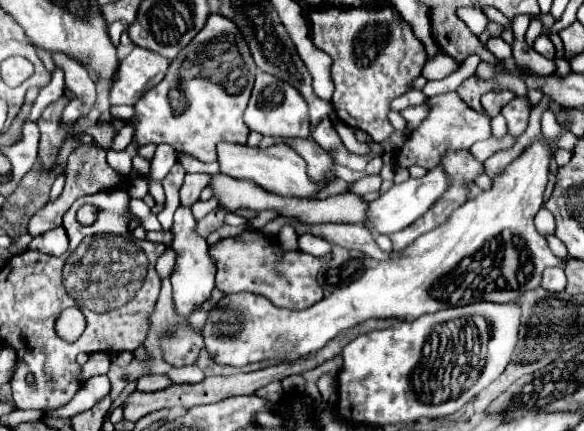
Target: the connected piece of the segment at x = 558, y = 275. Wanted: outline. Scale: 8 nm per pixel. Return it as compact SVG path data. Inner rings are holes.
M547 268L543 272L541 286L547 288L547 290L553 290L553 292L561 292L565 288L565 272L563 272L563 268Z

